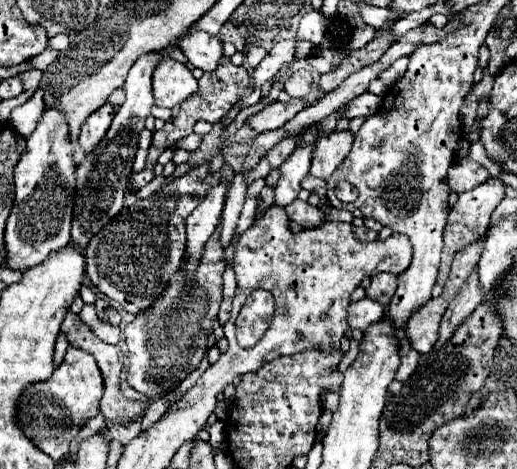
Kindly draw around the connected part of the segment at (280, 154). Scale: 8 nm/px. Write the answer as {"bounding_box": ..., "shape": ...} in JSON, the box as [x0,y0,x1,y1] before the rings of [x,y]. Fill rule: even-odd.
{"bounding_box":[267,138,295,168],"shape":[[[285,138],[285,140],[281,140],[281,144],[277,144],[277,146],[267,154],[267,160],[269,160],[271,168],[279,168],[279,166],[293,154],[293,148],[295,148],[295,138]]]}

